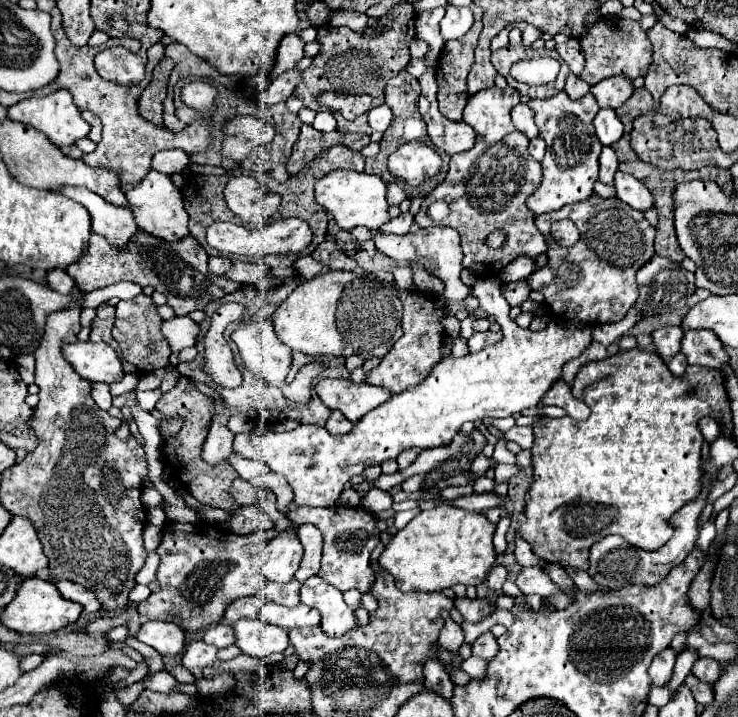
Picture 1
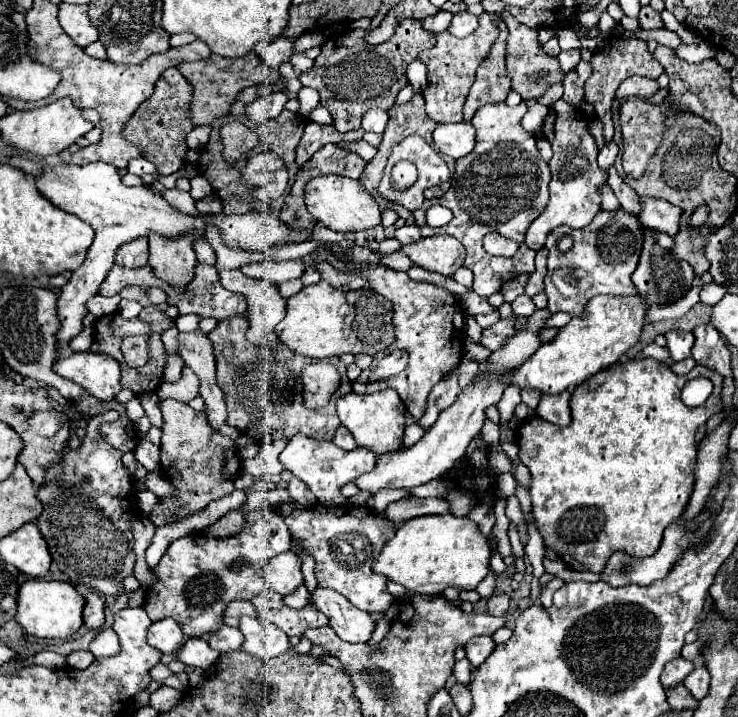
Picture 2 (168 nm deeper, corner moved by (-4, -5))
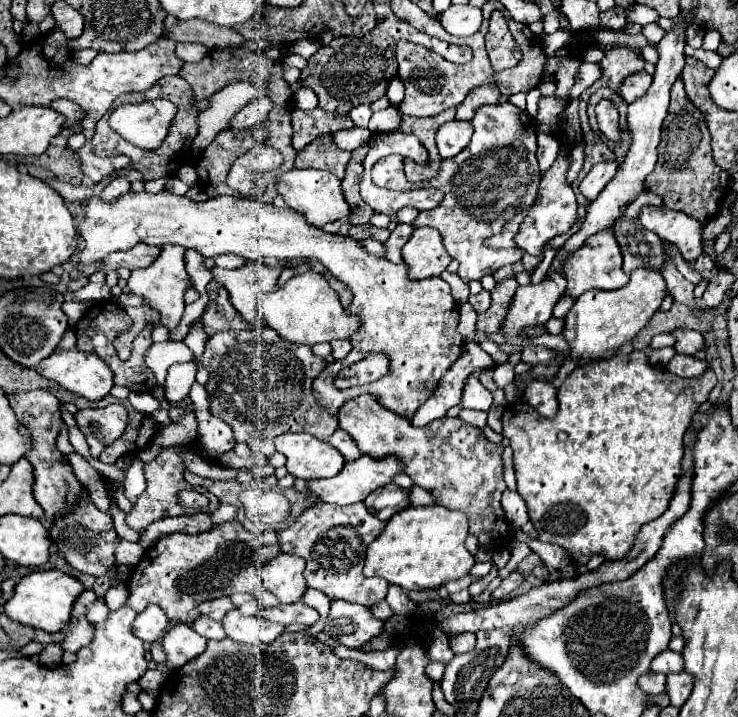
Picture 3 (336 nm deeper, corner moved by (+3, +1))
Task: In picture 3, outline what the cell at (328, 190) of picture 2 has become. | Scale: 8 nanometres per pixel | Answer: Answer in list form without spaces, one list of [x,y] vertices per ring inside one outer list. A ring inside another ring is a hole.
[[[292,169],[288,173],[278,175],[278,193],[280,197],[290,205],[290,209],[302,213],[308,223],[322,227],[330,221],[338,219],[348,219],[352,209],[348,201],[344,199],[344,193],[340,189],[340,179],[332,175],[330,171],[320,171],[320,169]]]

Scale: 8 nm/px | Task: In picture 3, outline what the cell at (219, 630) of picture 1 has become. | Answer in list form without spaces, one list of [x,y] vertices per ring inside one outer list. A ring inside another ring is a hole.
[[[200,615],[200,617],[192,623],[192,629],[194,629],[198,635],[206,637],[206,639],[226,639],[226,637],[228,637],[226,631],[224,631],[224,625],[222,625],[220,621],[214,621],[214,619],[206,617],[206,615]]]

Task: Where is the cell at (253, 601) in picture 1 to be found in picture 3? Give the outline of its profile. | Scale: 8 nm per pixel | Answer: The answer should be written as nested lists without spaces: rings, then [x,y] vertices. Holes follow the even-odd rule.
[[[220,597],[220,599],[212,599],[212,601],[206,601],[204,605],[200,605],[200,613],[202,615],[208,615],[216,621],[222,621],[224,615],[234,609],[234,603],[228,599],[228,597]]]

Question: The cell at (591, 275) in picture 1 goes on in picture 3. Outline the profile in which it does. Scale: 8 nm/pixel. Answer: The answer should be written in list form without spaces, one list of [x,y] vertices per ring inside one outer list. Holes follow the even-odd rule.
[[[602,229],[600,233],[594,233],[592,237],[588,237],[588,241],[576,253],[570,253],[568,257],[564,257],[562,275],[568,281],[564,295],[568,295],[572,299],[580,297],[588,289],[612,291],[612,289],[624,287],[628,283],[628,275],[624,275],[624,271],[622,271],[622,251],[614,237],[614,229]]]

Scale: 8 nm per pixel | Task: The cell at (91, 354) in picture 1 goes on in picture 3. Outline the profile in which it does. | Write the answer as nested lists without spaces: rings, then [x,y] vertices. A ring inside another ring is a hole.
[[[54,351],[40,361],[36,371],[46,379],[58,381],[64,389],[92,401],[106,397],[114,385],[110,367],[90,351]]]

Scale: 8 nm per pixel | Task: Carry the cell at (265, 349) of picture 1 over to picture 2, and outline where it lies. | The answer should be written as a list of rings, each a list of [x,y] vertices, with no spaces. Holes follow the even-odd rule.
[[[231,269],[231,271],[223,271],[219,273],[221,277],[221,285],[233,293],[241,293],[247,299],[247,319],[249,319],[249,331],[247,331],[247,339],[255,345],[265,343],[267,347],[275,349],[277,347],[277,335],[275,335],[275,327],[279,323],[279,319],[285,317],[285,299],[279,295],[279,289],[269,283],[269,281],[259,281],[259,279],[249,279],[245,277],[239,269]]]

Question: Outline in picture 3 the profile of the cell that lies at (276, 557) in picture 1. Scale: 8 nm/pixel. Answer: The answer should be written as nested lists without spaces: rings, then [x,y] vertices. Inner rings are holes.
[[[278,553],[268,565],[262,567],[262,583],[272,591],[282,603],[296,603],[306,591],[304,581],[306,561],[292,553]]]

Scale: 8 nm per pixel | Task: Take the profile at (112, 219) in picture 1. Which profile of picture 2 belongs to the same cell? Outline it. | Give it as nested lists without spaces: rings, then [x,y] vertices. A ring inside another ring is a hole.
[[[141,237],[137,241],[125,243],[115,257],[115,263],[121,267],[129,267],[129,269],[139,269],[143,265],[147,265],[149,259],[149,251],[147,251],[147,237]]]

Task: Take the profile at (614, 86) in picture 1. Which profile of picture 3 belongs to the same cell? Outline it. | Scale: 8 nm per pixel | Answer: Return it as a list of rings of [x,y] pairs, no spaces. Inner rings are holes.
[[[638,71],[638,73],[632,73],[630,77],[624,79],[624,83],[620,87],[620,95],[628,103],[632,103],[638,97],[644,97],[644,93],[650,89],[650,85],[652,85],[652,75],[648,75],[646,71]]]

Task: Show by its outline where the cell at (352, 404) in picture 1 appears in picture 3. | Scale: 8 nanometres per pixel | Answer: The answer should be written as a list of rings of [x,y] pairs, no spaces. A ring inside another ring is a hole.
[[[360,395],[346,401],[338,409],[338,421],[340,429],[344,429],[358,443],[362,453],[376,459],[386,455],[400,457],[404,461],[404,473],[408,473],[416,485],[432,491],[436,505],[466,513],[470,533],[478,537],[480,545],[508,545],[510,527],[500,505],[500,495],[506,489],[502,479],[504,447],[488,441],[482,429],[450,417],[440,417],[418,429],[406,417],[400,417],[398,413],[392,413],[380,405],[374,395]]]

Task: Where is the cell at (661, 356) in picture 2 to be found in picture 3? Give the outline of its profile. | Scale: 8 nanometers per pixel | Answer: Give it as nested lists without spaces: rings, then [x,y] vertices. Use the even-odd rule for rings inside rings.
[[[664,347],[664,349],[648,349],[648,357],[652,365],[660,365],[664,367],[672,357],[676,355],[676,351],[672,347]]]

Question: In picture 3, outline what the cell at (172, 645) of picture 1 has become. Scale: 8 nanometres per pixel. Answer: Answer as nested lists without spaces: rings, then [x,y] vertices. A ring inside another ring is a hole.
[[[148,605],[134,621],[132,631],[136,633],[136,637],[140,637],[146,643],[154,643],[158,639],[162,639],[168,631],[168,617],[164,615],[164,611],[156,605]]]

